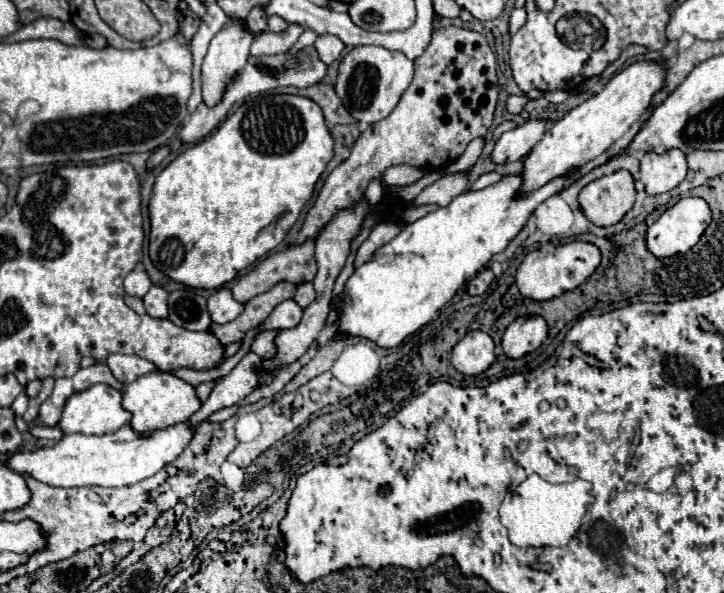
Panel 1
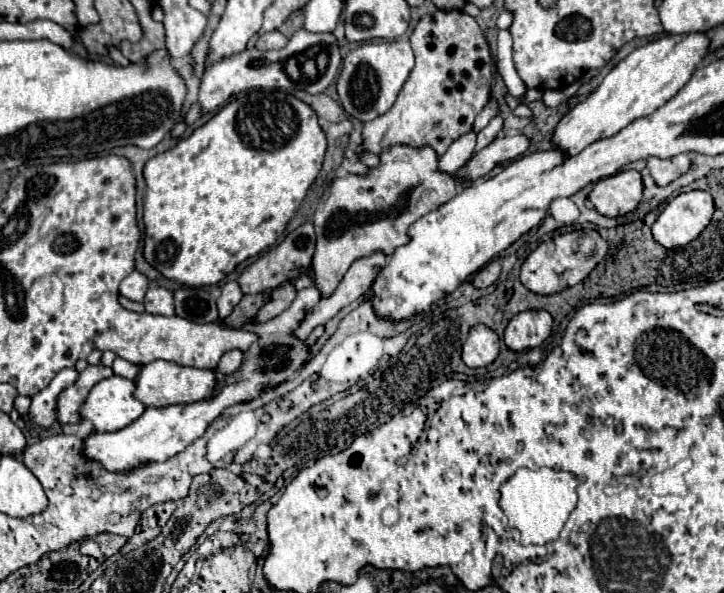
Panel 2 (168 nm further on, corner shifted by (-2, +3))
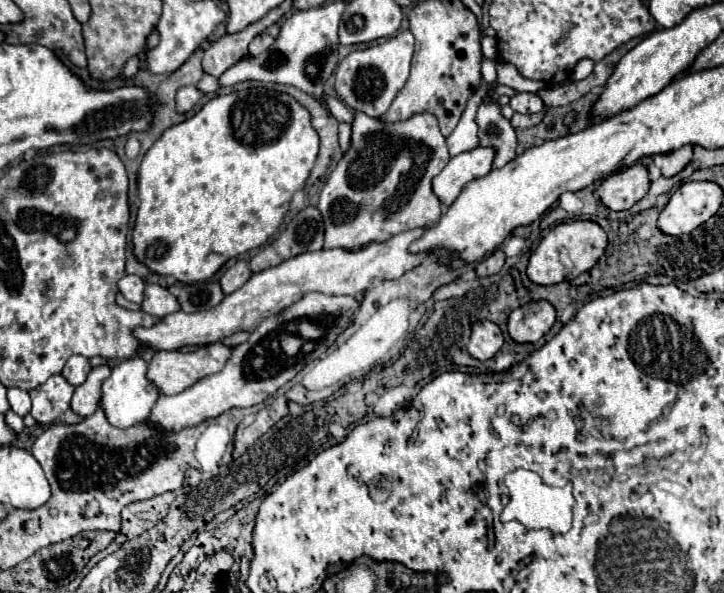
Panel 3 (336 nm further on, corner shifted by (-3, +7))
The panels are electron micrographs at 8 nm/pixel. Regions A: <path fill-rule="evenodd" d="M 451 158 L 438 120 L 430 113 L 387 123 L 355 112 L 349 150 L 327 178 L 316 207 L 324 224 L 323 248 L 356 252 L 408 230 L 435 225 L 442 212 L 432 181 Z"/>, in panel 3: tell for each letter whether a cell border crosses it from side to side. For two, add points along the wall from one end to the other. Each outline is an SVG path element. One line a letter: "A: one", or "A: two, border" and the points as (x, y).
A: one

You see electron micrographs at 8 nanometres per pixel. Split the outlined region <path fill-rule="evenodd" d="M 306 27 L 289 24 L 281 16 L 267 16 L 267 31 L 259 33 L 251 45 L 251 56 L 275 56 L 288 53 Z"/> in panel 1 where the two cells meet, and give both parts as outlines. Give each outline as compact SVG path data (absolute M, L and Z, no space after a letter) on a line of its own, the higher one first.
M273 15L267 16L267 32L280 33L288 28L289 22L281 18L281 16Z
M289 24L284 32L261 32L251 45L251 56L275 56L288 53L293 48L306 27L300 24Z

